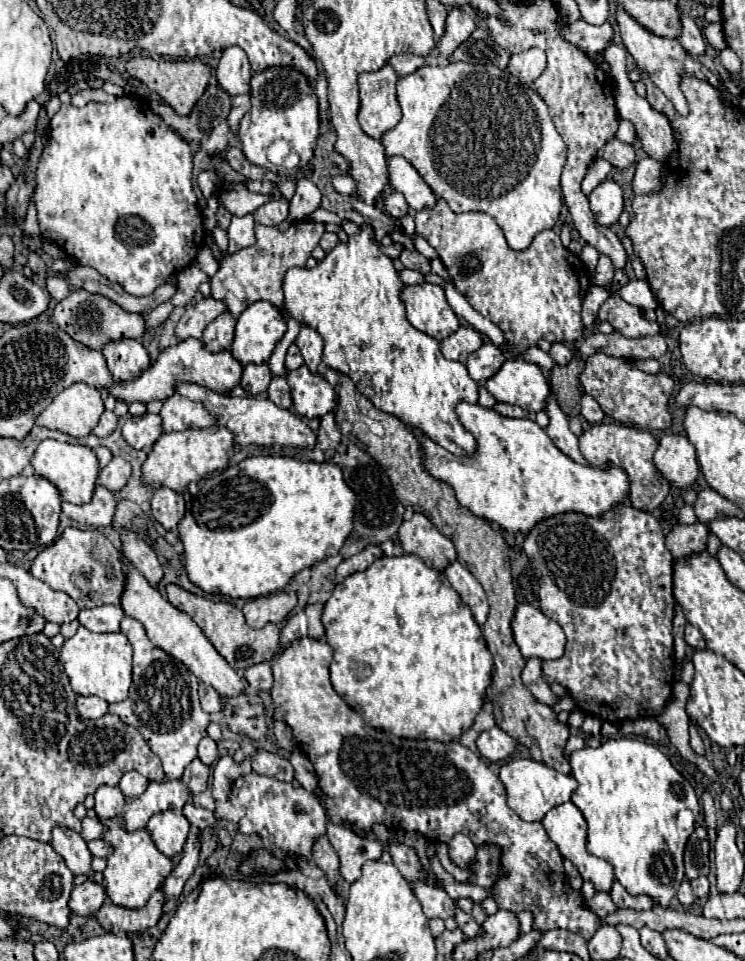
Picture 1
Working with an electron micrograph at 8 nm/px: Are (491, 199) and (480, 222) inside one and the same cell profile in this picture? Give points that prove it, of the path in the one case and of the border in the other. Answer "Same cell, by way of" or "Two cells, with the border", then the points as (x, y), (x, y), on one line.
Two cells, with the border (438, 198), (445, 199), (455, 213), (480, 211), (493, 217), (497, 225), (503, 230), (509, 247), (517, 251), (527, 249), (541, 231), (555, 229)

